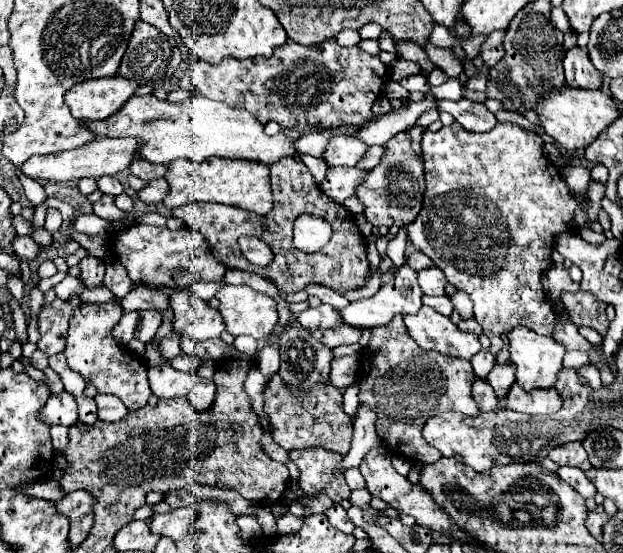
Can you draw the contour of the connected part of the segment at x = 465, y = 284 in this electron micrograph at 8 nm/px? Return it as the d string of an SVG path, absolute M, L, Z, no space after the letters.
M498 122L490 132L484 134L468 132L460 128L460 124L452 124L442 126L438 132L424 130L422 136L426 192L420 214L408 226L408 238L420 252L432 258L432 262L446 274L454 288L464 290L470 296L474 304L474 318L490 338L490 352L494 356L502 348L500 334L510 332L516 326L552 336L552 320L556 320L556 314L542 290L540 278L542 272L552 264L554 238L566 230L582 230L574 222L576 208L586 208L588 220L584 228L590 228L602 210L600 202L604 198L606 184L590 180L586 196L576 196L562 180L560 170L544 156L542 144L544 142L536 132L528 132L512 122Z

